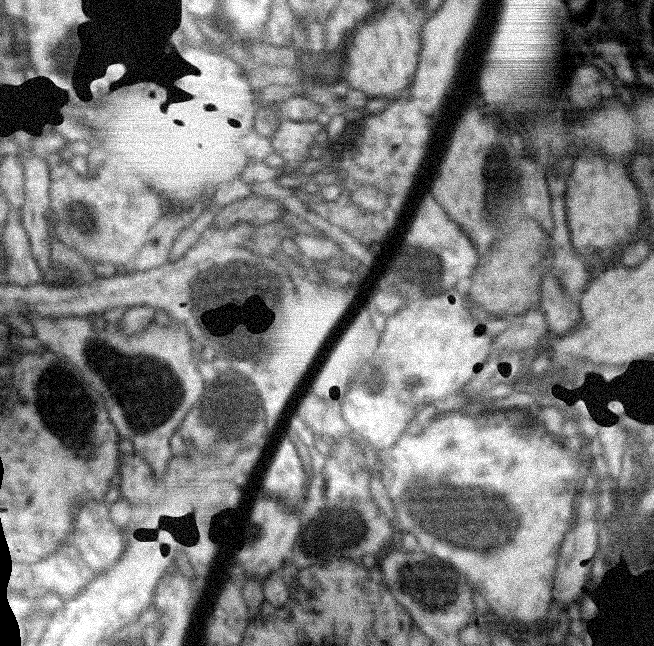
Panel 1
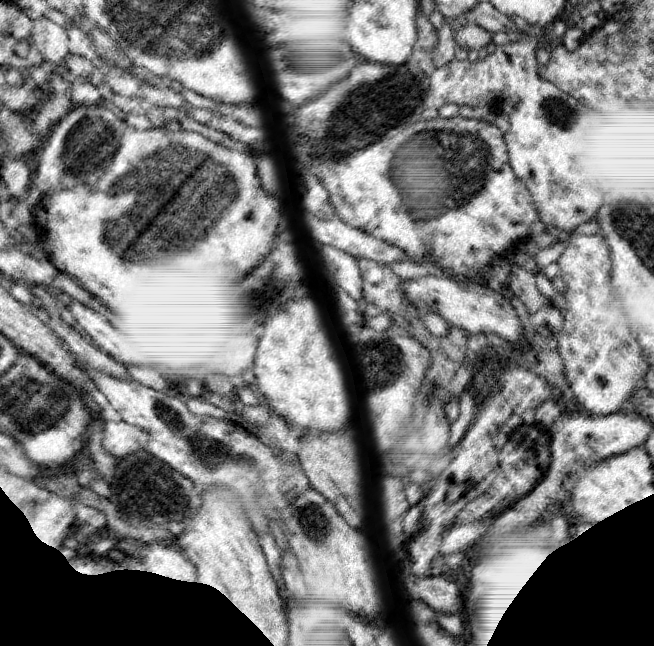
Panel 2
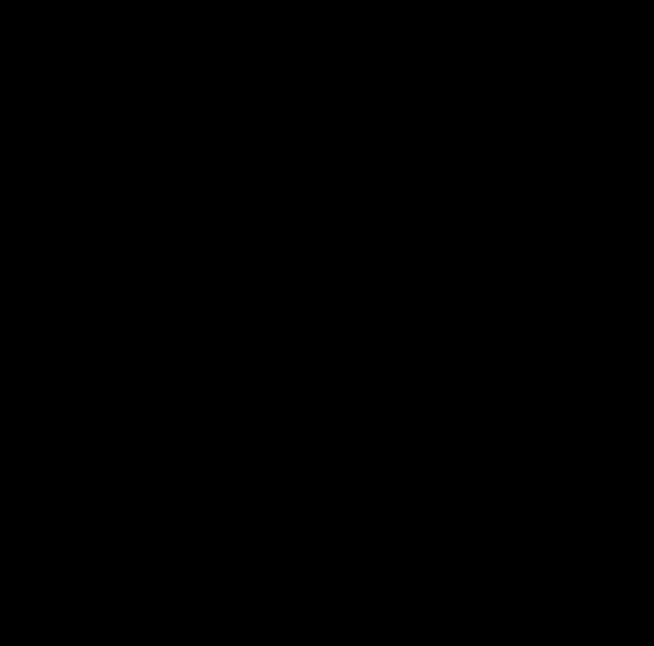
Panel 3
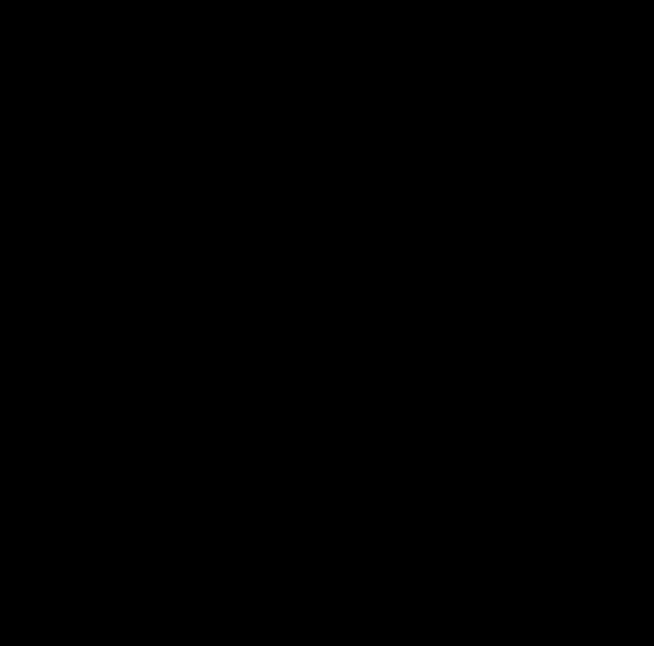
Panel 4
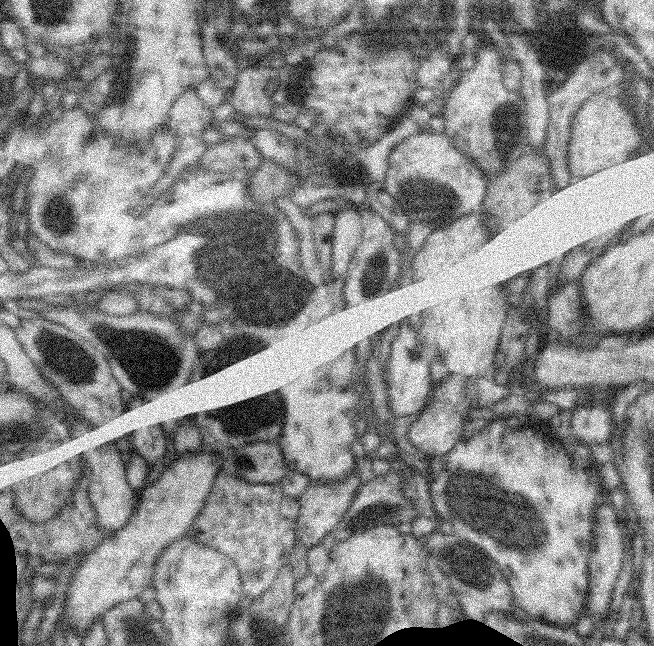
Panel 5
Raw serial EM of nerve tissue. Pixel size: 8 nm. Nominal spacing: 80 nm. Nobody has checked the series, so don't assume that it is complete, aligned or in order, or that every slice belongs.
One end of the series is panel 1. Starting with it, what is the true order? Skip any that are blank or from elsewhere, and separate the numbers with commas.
1, 5, 2

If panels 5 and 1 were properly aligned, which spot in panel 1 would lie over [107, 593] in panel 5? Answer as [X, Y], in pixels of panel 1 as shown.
[96, 629]

